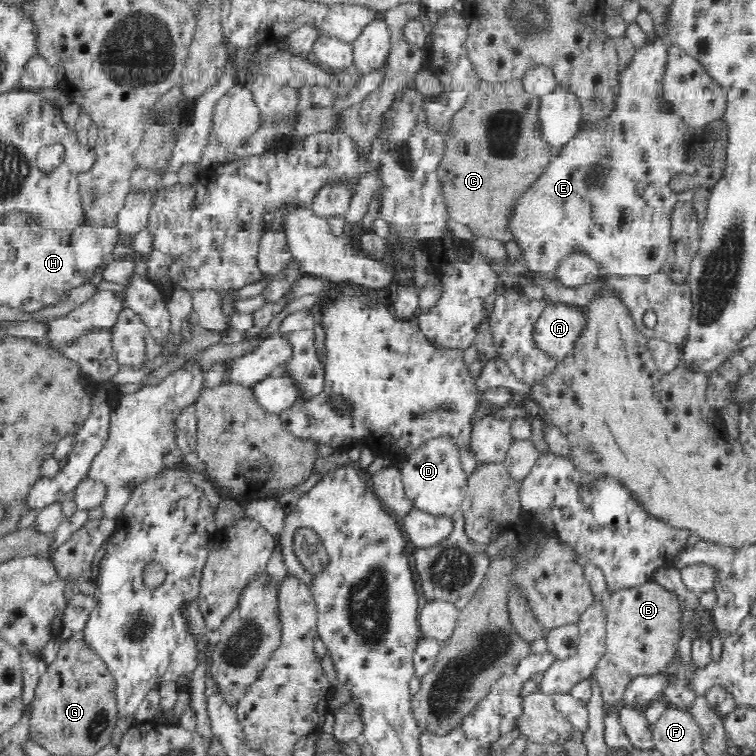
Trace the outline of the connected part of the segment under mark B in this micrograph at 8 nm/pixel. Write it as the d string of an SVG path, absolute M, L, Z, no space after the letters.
M650 580L644 585L634 588L612 590L608 588L596 597L607 614L605 653L600 662L594 668L590 677L594 679L594 685L602 695L604 706L608 710L617 708L622 702L622 694L625 692L629 682L640 675L660 675L662 668L670 664L674 650L682 637L681 615L685 612L680 604L678 594L667 590L655 580Z

